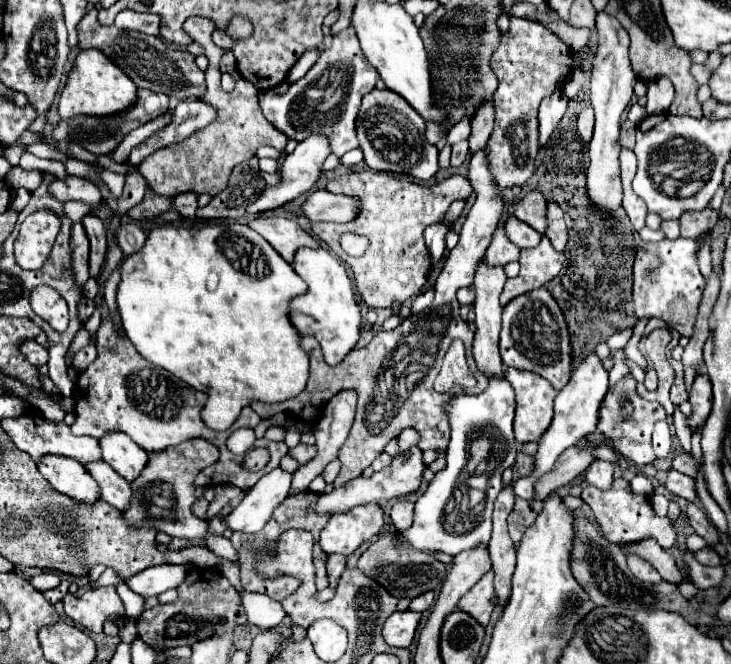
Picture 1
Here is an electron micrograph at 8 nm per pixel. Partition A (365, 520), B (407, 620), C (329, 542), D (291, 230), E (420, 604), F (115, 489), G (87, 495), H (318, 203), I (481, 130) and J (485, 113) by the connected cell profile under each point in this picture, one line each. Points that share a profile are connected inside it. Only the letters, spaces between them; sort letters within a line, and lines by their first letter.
A C
B
D
E
F
G
H
I J

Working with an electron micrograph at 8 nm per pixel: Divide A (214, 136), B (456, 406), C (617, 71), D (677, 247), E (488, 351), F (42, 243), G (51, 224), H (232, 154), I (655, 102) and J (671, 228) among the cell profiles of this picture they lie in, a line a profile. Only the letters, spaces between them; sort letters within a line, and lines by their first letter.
A H
B
C
D
E
F G
I
J

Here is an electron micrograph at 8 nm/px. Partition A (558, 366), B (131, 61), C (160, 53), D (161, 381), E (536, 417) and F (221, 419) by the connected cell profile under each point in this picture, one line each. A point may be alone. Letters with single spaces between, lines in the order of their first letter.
A
B C
D
E
F

